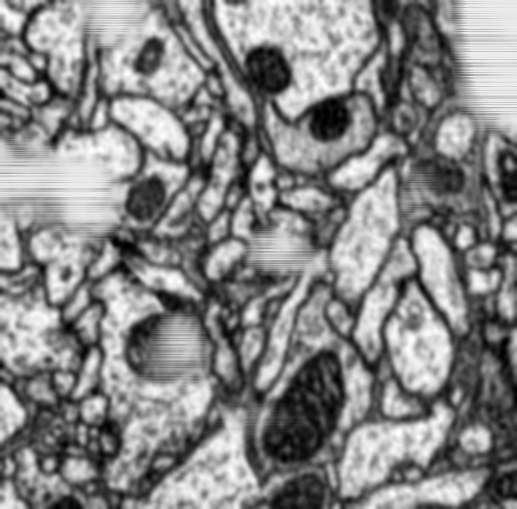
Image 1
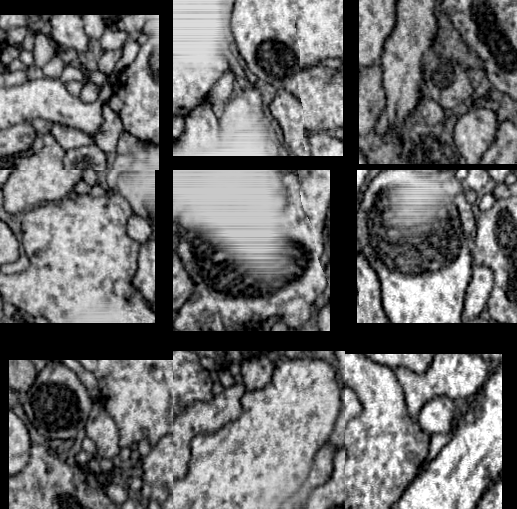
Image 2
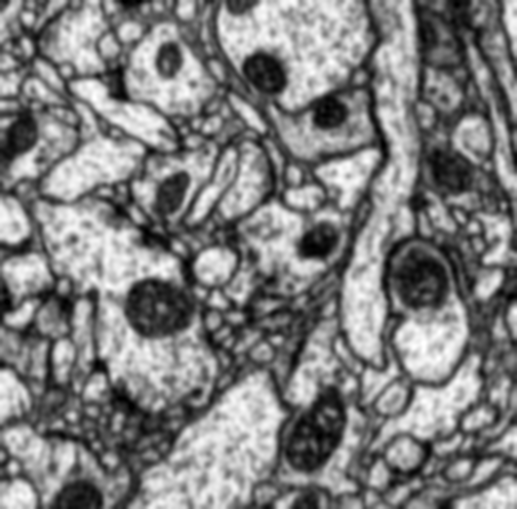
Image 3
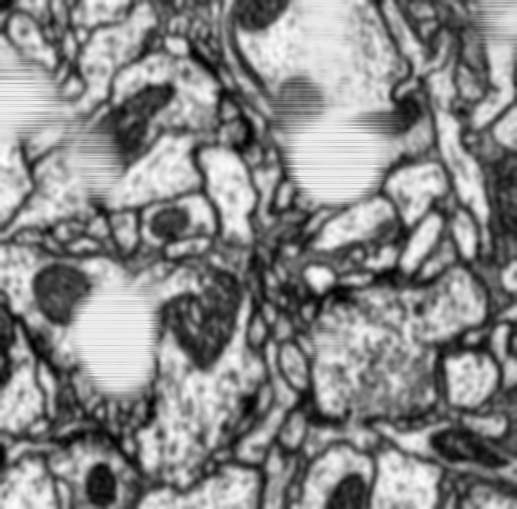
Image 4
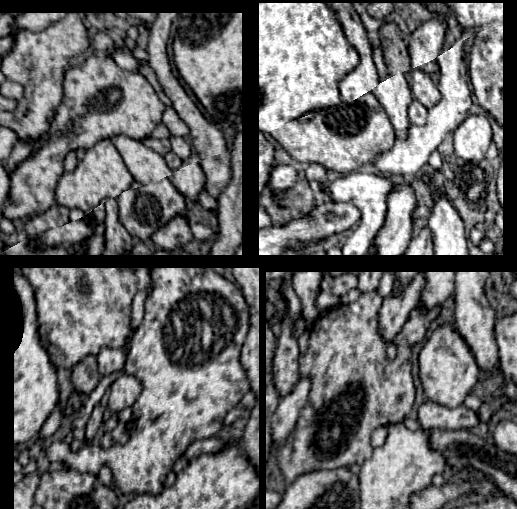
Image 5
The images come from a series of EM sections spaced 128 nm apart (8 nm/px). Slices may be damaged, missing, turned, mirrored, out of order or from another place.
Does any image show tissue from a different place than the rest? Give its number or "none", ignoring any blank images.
none

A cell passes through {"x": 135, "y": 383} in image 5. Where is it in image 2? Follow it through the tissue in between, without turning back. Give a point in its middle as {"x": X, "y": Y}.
{"x": 100, "y": 428}

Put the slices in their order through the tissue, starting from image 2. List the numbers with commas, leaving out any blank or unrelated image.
2, 3, 1, 5, 4

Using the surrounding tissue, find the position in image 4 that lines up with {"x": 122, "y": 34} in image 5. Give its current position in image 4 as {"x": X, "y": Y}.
{"x": 189, "y": 17}

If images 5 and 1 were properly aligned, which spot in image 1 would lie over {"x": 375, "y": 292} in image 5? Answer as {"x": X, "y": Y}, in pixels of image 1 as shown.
{"x": 332, "y": 275}

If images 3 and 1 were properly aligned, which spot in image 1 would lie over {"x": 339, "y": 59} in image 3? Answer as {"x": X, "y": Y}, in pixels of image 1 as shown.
{"x": 343, "y": 62}

